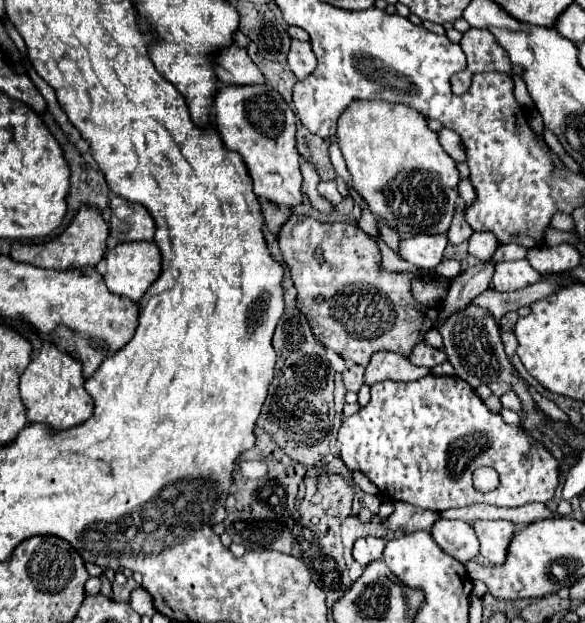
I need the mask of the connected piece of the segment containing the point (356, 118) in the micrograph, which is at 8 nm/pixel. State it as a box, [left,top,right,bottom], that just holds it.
[338,101,458,235]

